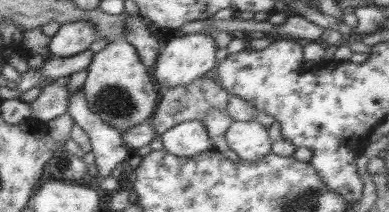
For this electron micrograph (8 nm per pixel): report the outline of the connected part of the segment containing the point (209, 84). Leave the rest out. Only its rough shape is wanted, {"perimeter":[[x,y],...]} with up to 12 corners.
{"perimeter":[[216,79],[161,90],[149,122],[161,138],[183,121],[226,109]]}

